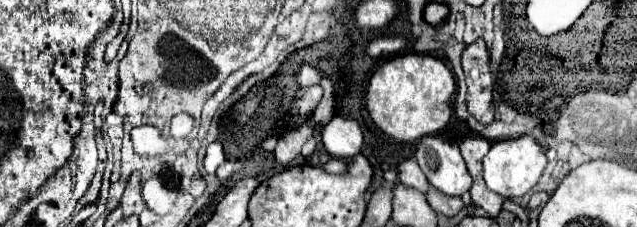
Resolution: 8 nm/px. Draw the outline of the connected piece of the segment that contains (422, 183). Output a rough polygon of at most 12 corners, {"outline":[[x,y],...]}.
{"outline":[[413,158],[399,162],[399,180],[425,194],[429,180]]}

